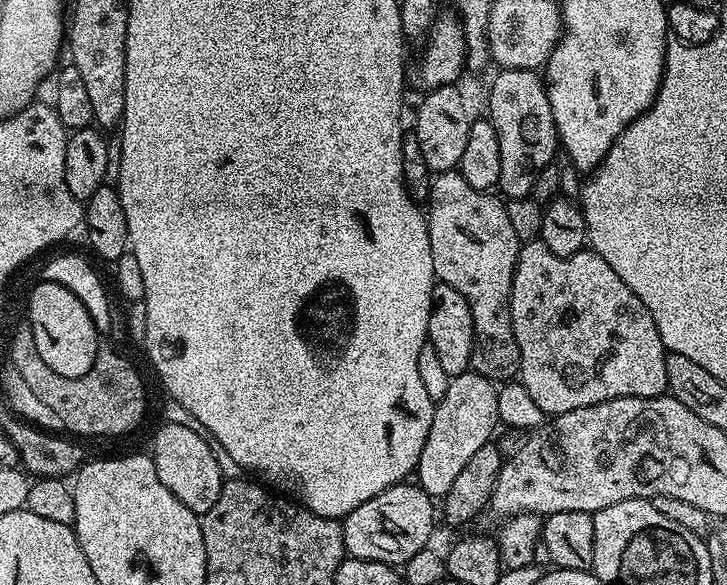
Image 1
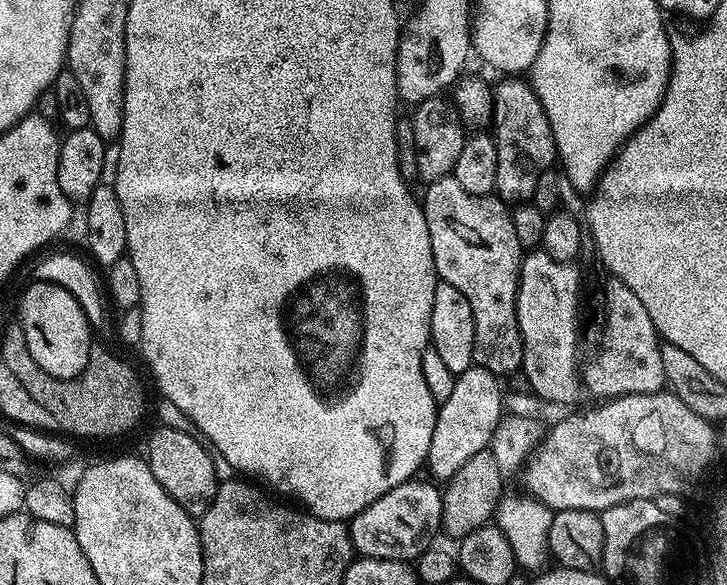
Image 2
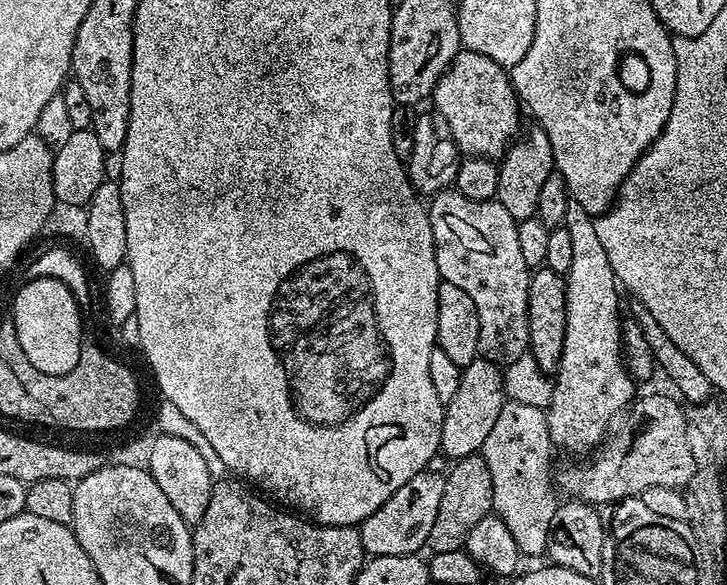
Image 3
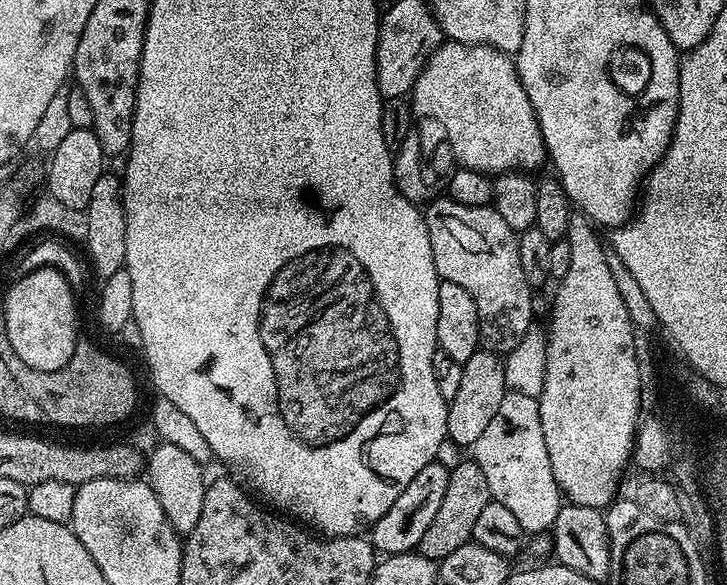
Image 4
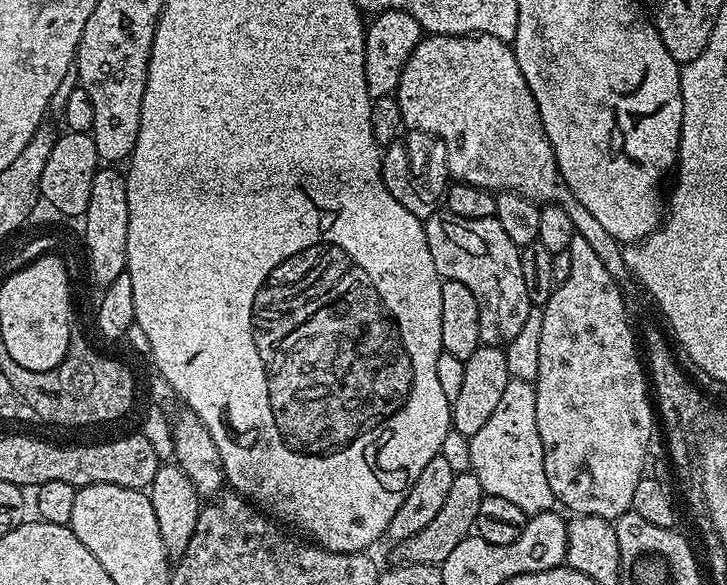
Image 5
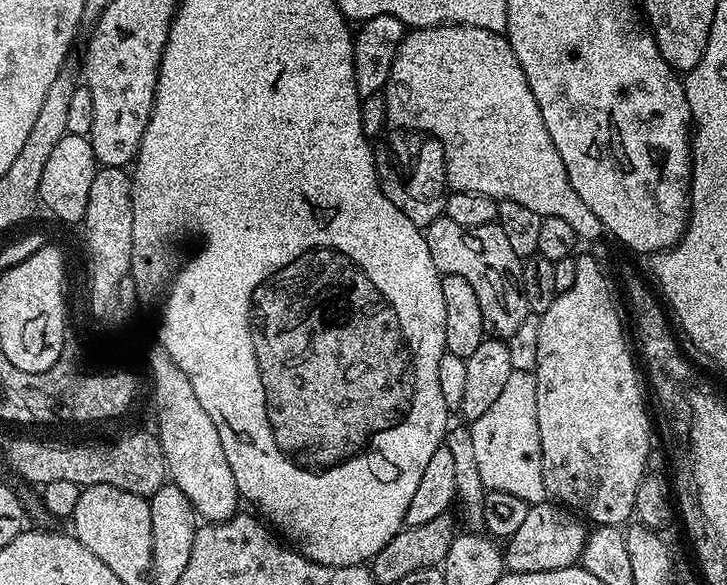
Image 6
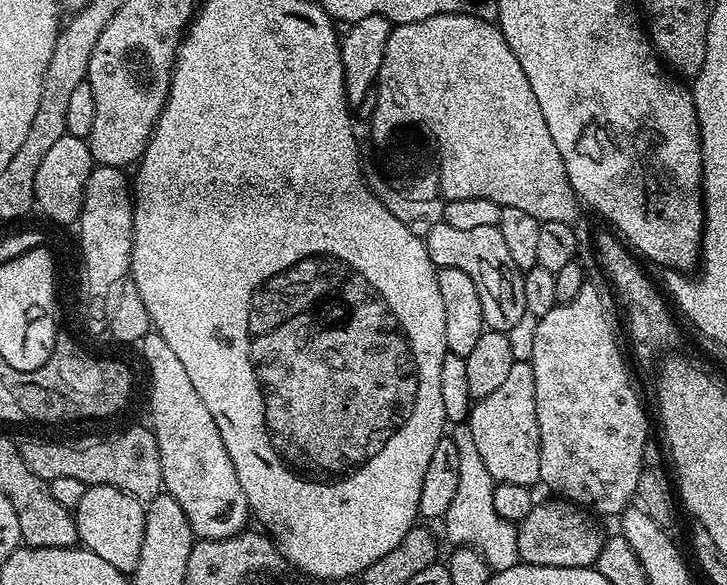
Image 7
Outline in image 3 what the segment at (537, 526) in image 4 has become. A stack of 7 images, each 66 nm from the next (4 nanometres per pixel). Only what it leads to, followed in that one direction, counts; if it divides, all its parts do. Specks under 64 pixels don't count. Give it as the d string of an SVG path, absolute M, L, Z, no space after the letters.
M512 400L504 403L502 414L498 414L498 419L494 421L490 434L486 434L482 455L486 466L490 466L490 478L494 486L492 512L500 516L502 522L506 522L506 526L510 526L510 534L514 534L514 542L518 542L518 550L525 557L543 557L548 550L550 521L554 519L554 510L558 503L558 496L554 491L552 452L554 452L554 445L547 426L545 409Z

